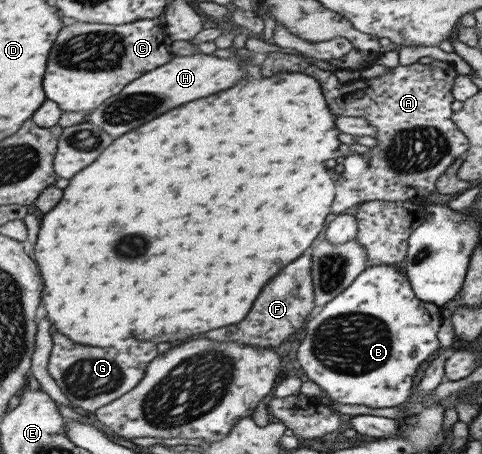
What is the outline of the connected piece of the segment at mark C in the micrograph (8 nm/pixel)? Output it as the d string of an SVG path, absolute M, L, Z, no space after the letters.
M158 17L138 19L137 22L121 26L77 21L61 30L49 54L43 90L47 98L57 102L59 108L65 112L90 112L111 95L119 94L132 80L171 61L175 55L173 50L169 50L170 43L171 38L164 31L164 24Z

